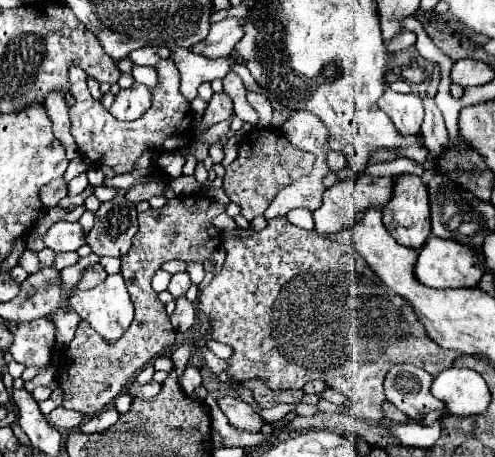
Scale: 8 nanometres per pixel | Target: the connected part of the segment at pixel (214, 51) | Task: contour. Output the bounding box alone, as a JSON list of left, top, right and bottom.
[189,17,243,59]

